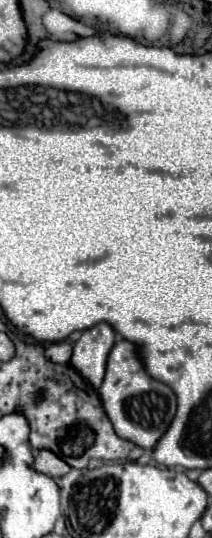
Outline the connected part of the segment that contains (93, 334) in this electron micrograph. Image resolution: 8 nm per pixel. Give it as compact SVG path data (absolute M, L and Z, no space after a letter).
M106 322L96 324L82 332L80 340L74 344L72 366L94 386L98 388L104 380L106 358L114 346L116 332Z

